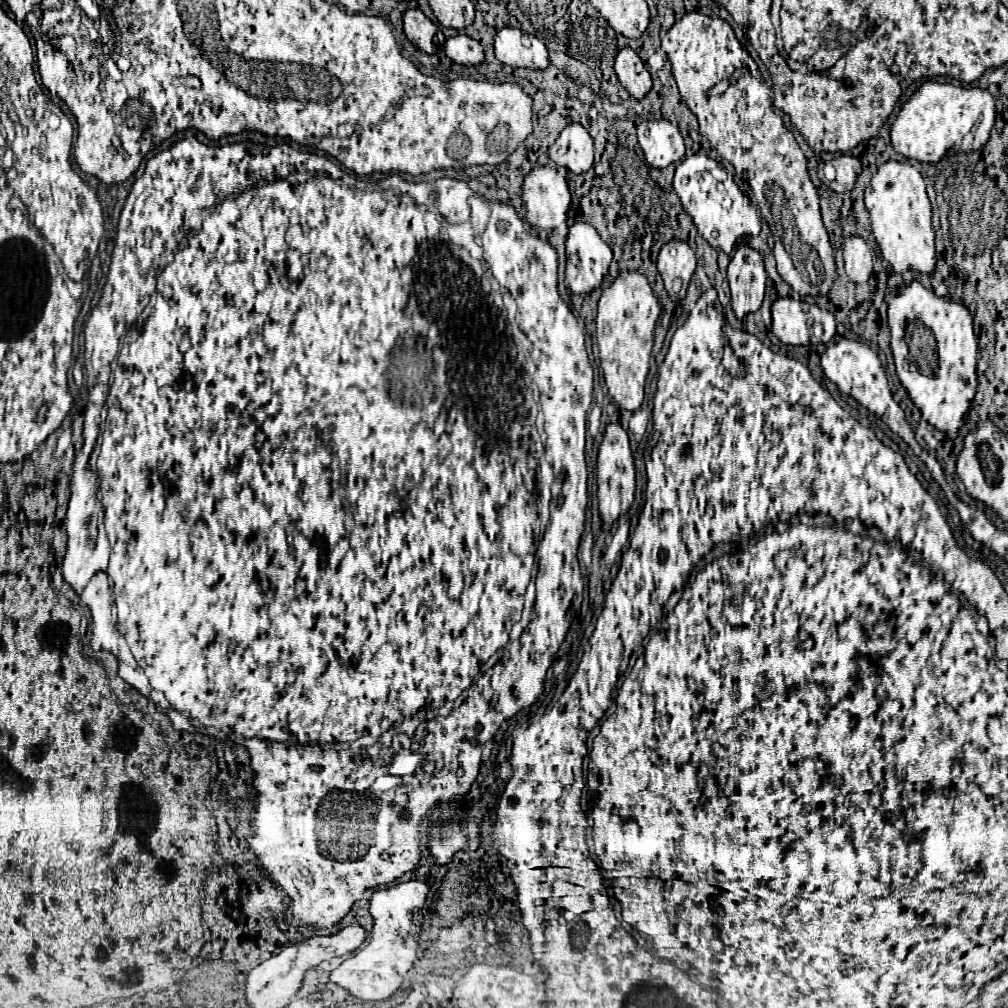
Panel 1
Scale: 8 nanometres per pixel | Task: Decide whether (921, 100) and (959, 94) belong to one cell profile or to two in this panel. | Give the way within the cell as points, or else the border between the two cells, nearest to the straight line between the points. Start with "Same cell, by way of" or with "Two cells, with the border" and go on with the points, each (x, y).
Same cell, by way of (940, 93)

